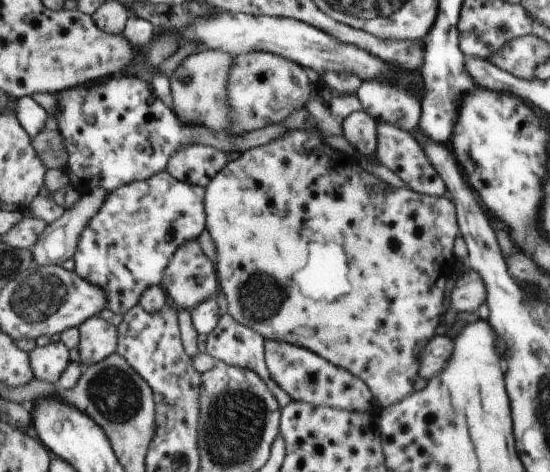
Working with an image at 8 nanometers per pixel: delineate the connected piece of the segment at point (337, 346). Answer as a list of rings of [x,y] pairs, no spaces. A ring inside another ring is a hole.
[[[290,129],[286,135],[274,139],[266,145],[247,149],[238,155],[237,159],[230,161],[222,168],[216,177],[205,187],[206,213],[209,214],[208,233],[216,246],[218,261],[218,274],[222,281],[222,291],[228,301],[228,313],[259,333],[265,340],[283,341],[290,345],[302,346],[304,349],[313,350],[314,353],[342,366],[350,373],[357,375],[372,390],[379,409],[396,405],[408,397],[412,391],[412,385],[416,381],[416,369],[421,371],[421,357],[426,345],[432,340],[434,329],[438,325],[438,315],[442,313],[444,305],[444,287],[448,277],[452,275],[455,265],[448,263],[444,257],[444,247],[454,245],[454,239],[458,235],[458,223],[456,223],[456,211],[452,201],[442,197],[430,197],[422,195],[417,190],[406,187],[395,188],[390,186],[378,176],[364,171],[358,162],[358,151],[334,150],[330,145],[324,144],[323,136],[326,129]],[[290,255],[294,261],[294,267],[288,269],[282,265],[282,257]]]

